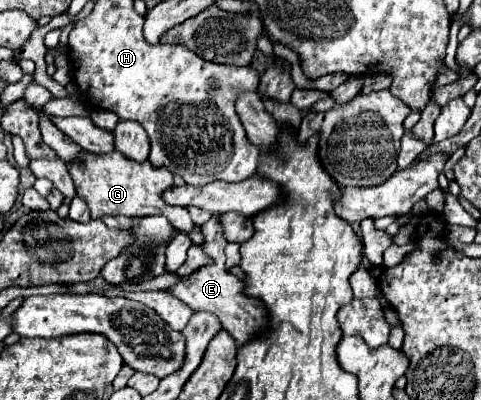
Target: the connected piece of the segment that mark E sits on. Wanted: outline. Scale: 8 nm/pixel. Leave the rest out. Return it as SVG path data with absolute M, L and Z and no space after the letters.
M213 215L203 227L201 227L201 233L205 237L205 253L213 259L213 263L205 265L205 269L197 269L197 273L189 273L189 277L179 277L179 281L169 287L169 293L173 293L175 297L179 297L181 301L185 301L185 305L189 305L191 311L209 311L209 313L217 313L223 329L239 343L247 343L253 333L259 333L263 331L267 325L265 325L265 309L261 305L259 299L253 299L253 297L247 297L243 293L243 281L235 275L231 275L225 267L225 245L227 245L227 239L223 237L221 233L221 225L219 225L219 215Z

